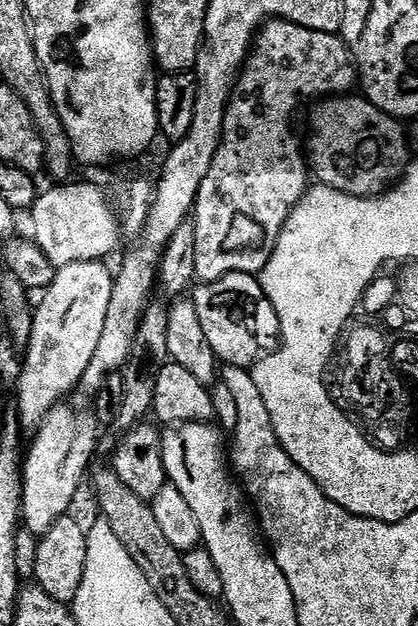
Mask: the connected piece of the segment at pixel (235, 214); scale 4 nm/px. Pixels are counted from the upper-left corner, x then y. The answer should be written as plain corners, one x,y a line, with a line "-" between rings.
272,18
259,29
253,47
243,65
237,83
231,93
231,99
227,101
227,113
223,119
223,140
219,143
217,154
209,166
209,174
205,182
201,182
199,193
195,199
193,219
195,221
195,233
197,234
197,266
195,267
196,277
200,281
219,280
225,274
234,272
250,272
258,274
263,271
265,265
275,249
275,243
279,241
281,230
289,218
289,214
299,205
299,199
306,194
309,187
309,160
305,155
305,148
299,145
299,136
295,133
295,111
302,106
306,100
314,101
316,98
330,98
340,94
347,94
357,84
357,65
351,55
351,50
342,38
342,35
333,32
318,32
309,30
306,24
294,24
288,20

